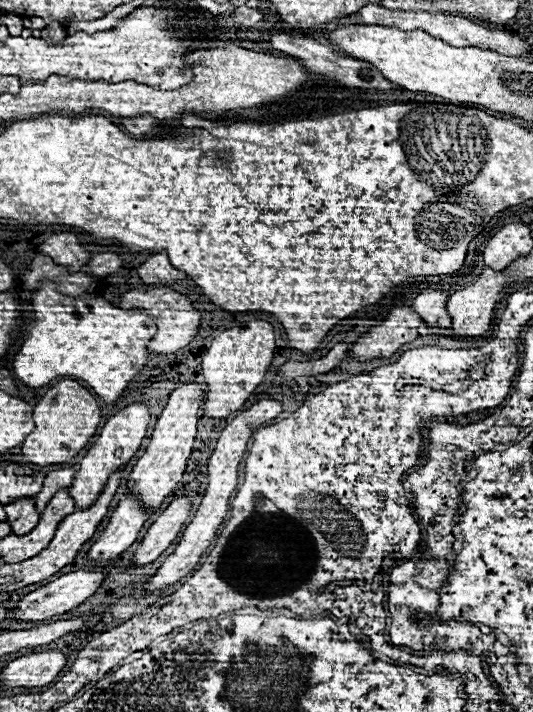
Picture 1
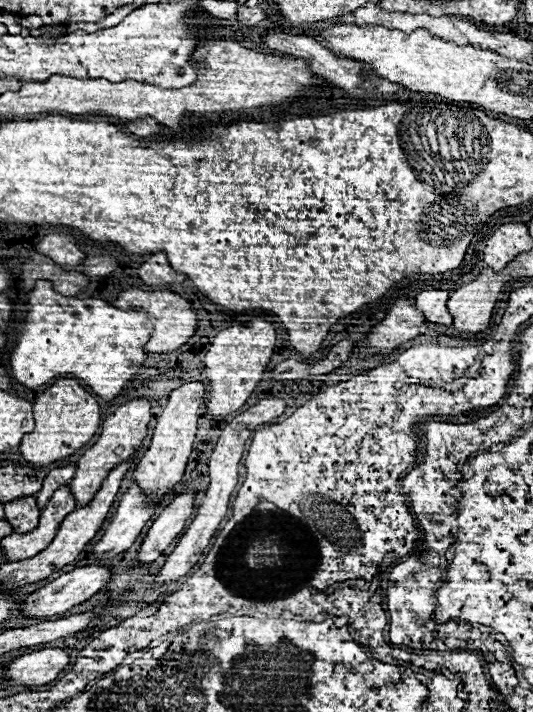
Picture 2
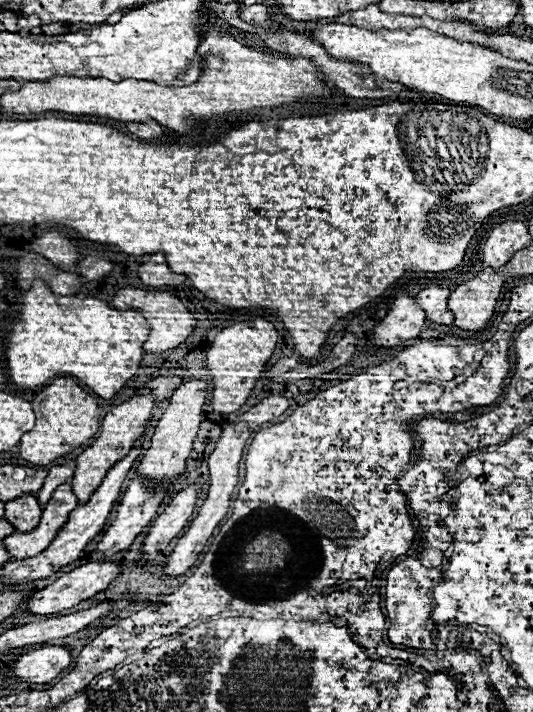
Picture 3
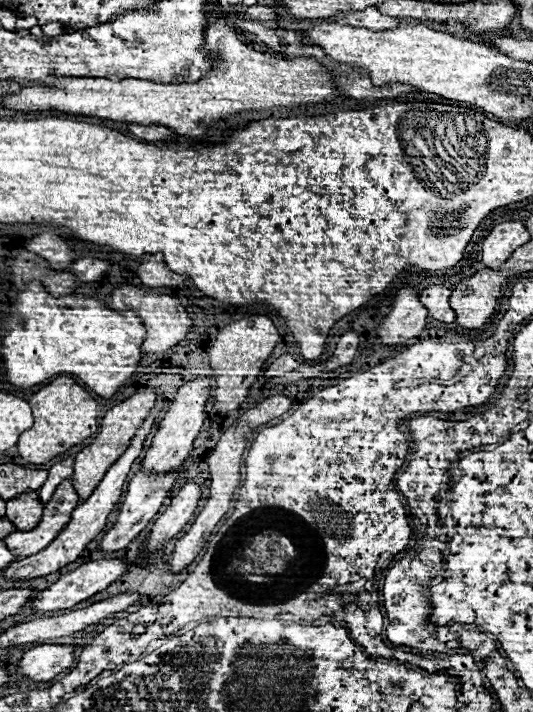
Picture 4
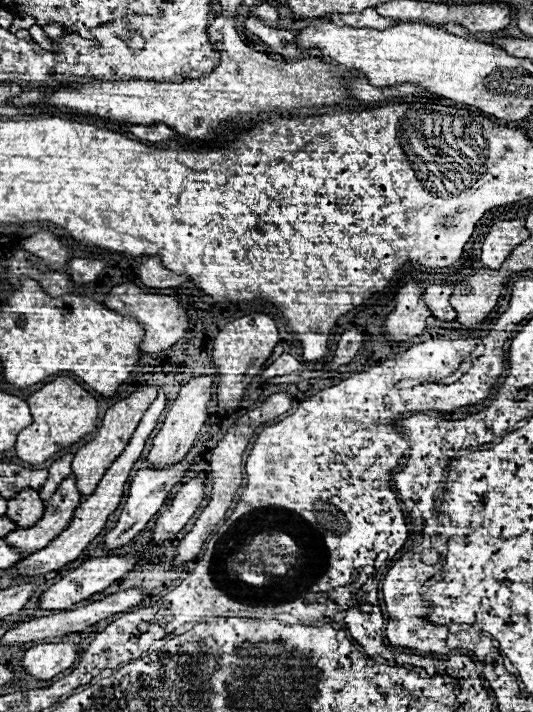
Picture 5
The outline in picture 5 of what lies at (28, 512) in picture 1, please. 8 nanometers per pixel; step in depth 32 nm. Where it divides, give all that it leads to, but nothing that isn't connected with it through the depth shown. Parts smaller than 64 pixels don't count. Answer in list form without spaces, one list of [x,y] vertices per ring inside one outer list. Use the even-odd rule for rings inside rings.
[[[26,488],[18,496],[8,500],[6,516],[10,516],[10,520],[14,520],[18,528],[26,528],[26,524],[34,524],[34,520],[42,518],[44,508],[46,502],[40,498],[38,490]]]

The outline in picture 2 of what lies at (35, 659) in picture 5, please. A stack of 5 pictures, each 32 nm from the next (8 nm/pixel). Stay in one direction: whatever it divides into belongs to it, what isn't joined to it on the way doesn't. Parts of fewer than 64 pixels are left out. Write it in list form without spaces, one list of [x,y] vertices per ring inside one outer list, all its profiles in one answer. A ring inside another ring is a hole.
[[[42,648],[30,654],[16,658],[4,678],[10,684],[26,684],[26,686],[40,686],[52,682],[66,666],[70,664],[70,656],[62,648]]]

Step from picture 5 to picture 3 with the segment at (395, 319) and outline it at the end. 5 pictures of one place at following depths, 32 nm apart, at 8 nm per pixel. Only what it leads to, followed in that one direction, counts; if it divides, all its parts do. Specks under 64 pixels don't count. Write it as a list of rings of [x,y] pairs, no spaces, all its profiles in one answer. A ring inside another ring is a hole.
[[[400,292],[388,312],[388,316],[374,328],[372,344],[382,348],[400,346],[404,340],[418,338],[426,324],[426,312],[418,306],[416,298],[408,292]]]

